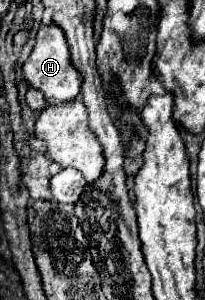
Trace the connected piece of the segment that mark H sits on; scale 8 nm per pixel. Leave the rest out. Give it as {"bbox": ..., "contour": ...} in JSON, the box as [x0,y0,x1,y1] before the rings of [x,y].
{"bbox":[23,25,83,105],"contour":[[[43,25],[37,33],[37,43],[35,49],[31,51],[27,63],[23,65],[23,73],[27,83],[33,89],[39,89],[45,95],[45,101],[49,105],[61,105],[67,101],[73,101],[79,93],[81,93],[81,83],[83,83],[83,75],[73,67],[71,63],[71,53],[69,53],[69,45],[65,39],[65,33],[61,27],[57,25]]]}

